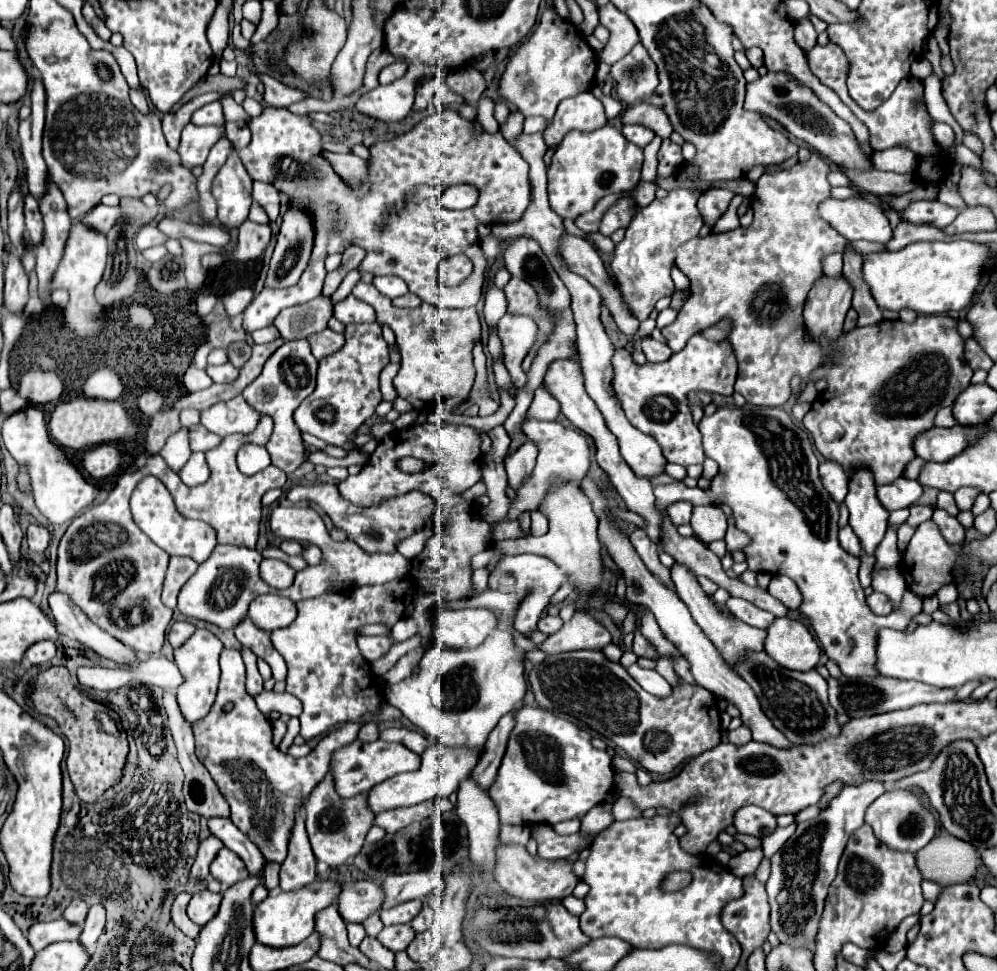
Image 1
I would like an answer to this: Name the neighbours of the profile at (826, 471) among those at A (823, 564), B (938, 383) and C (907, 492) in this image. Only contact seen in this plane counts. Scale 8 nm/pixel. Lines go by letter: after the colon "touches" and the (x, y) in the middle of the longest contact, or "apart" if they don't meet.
A: touches (825, 488)
B: touches (839, 465)
C: apart

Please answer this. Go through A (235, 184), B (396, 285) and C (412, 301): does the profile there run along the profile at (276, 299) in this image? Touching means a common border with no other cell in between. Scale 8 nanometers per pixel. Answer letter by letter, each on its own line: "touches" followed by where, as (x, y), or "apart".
A: touches (244, 166)
B: touches (395, 275)
C: touches (416, 295)

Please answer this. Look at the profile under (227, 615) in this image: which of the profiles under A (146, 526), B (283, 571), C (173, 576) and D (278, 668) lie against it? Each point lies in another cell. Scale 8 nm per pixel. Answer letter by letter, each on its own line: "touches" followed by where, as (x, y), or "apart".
A: touches (210, 555)
B: touches (264, 579)
C: touches (183, 585)
D: touches (239, 622)

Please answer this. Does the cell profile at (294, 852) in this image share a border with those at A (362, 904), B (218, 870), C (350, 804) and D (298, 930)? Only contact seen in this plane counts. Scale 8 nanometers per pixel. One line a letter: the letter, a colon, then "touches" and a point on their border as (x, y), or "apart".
A: apart
B: apart
C: touches (307, 833)
D: touches (297, 888)

